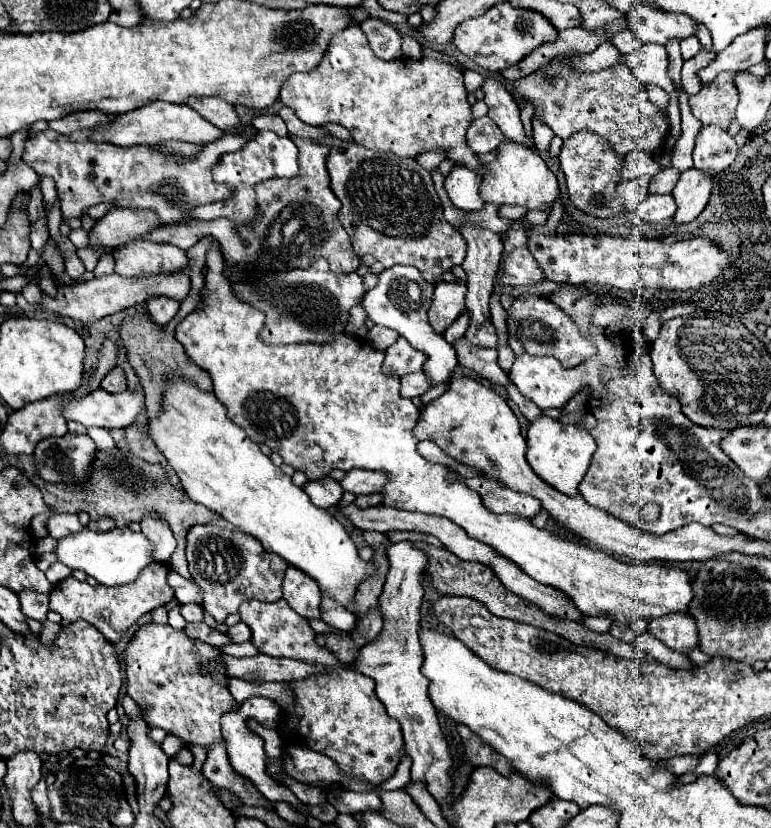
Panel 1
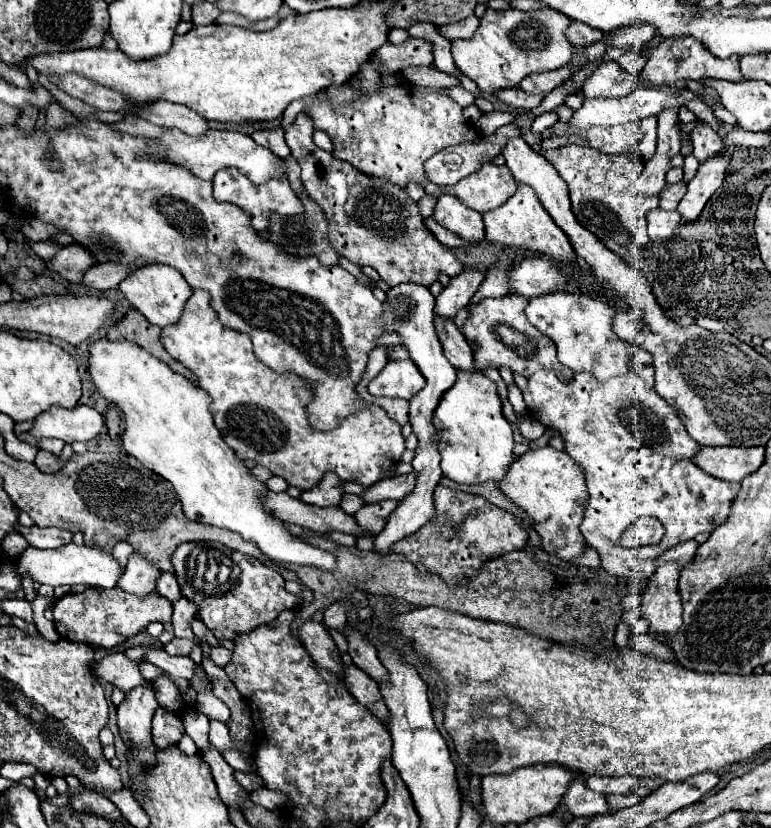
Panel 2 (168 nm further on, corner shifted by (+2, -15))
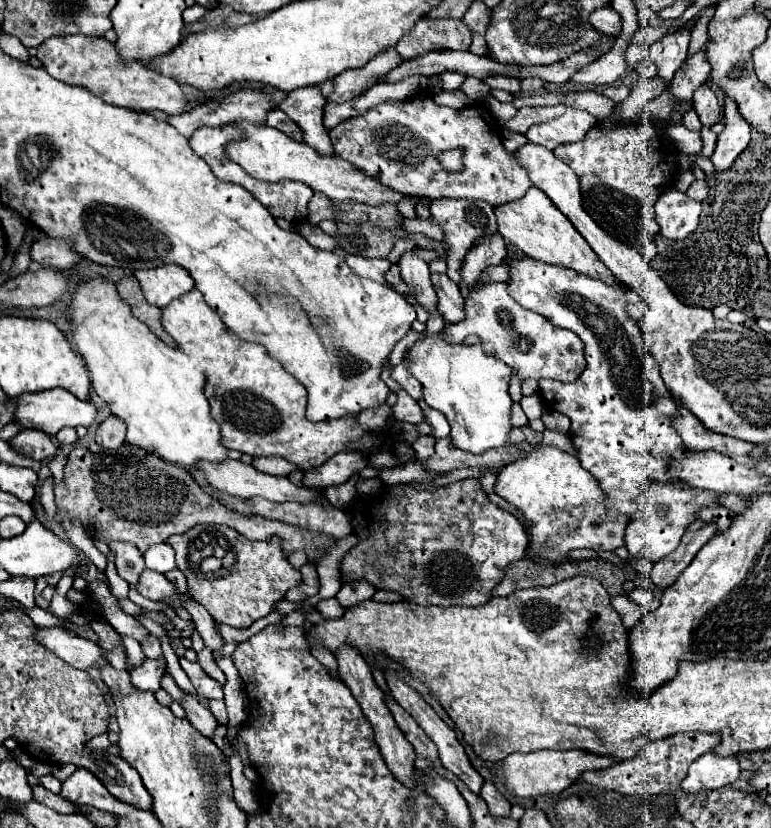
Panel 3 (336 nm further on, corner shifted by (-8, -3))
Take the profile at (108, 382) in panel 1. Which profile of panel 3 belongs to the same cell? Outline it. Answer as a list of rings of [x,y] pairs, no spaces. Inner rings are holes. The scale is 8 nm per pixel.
[[[109,416],[105,422],[101,422],[95,440],[105,450],[115,450],[121,444],[125,444],[125,432],[127,432],[125,422],[121,418],[117,418],[117,416]]]

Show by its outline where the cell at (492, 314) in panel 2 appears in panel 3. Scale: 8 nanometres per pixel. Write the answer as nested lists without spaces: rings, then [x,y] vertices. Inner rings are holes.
[[[477,284],[471,288],[469,298],[465,300],[467,318],[459,324],[445,324],[443,340],[449,344],[463,342],[469,334],[481,338],[485,354],[499,358],[507,366],[519,372],[521,380],[525,378],[555,378],[561,382],[573,382],[585,370],[583,342],[577,334],[557,328],[547,322],[543,316],[525,310],[519,306],[507,292],[507,284]]]

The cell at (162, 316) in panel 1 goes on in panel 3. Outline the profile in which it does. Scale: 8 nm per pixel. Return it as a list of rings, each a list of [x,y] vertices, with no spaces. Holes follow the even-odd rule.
[[[177,264],[135,270],[135,278],[139,280],[145,298],[159,308],[165,308],[167,304],[171,304],[171,300],[191,292],[195,286],[191,274]]]

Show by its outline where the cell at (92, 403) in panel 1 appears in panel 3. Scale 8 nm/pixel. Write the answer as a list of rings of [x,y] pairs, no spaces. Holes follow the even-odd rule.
[[[63,388],[43,390],[43,392],[35,392],[35,394],[23,394],[23,396],[15,398],[13,402],[17,404],[15,420],[23,428],[41,430],[45,434],[57,434],[65,426],[73,426],[73,428],[75,426],[91,426],[97,420],[97,414],[99,414],[97,406],[91,400],[79,400],[71,392],[67,392]]]

